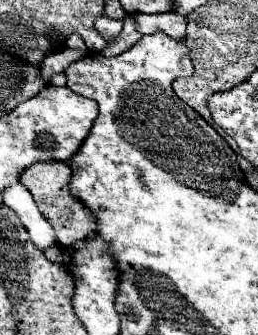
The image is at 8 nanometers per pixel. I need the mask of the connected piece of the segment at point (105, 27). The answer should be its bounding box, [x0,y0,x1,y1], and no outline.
[95,17,123,41]

